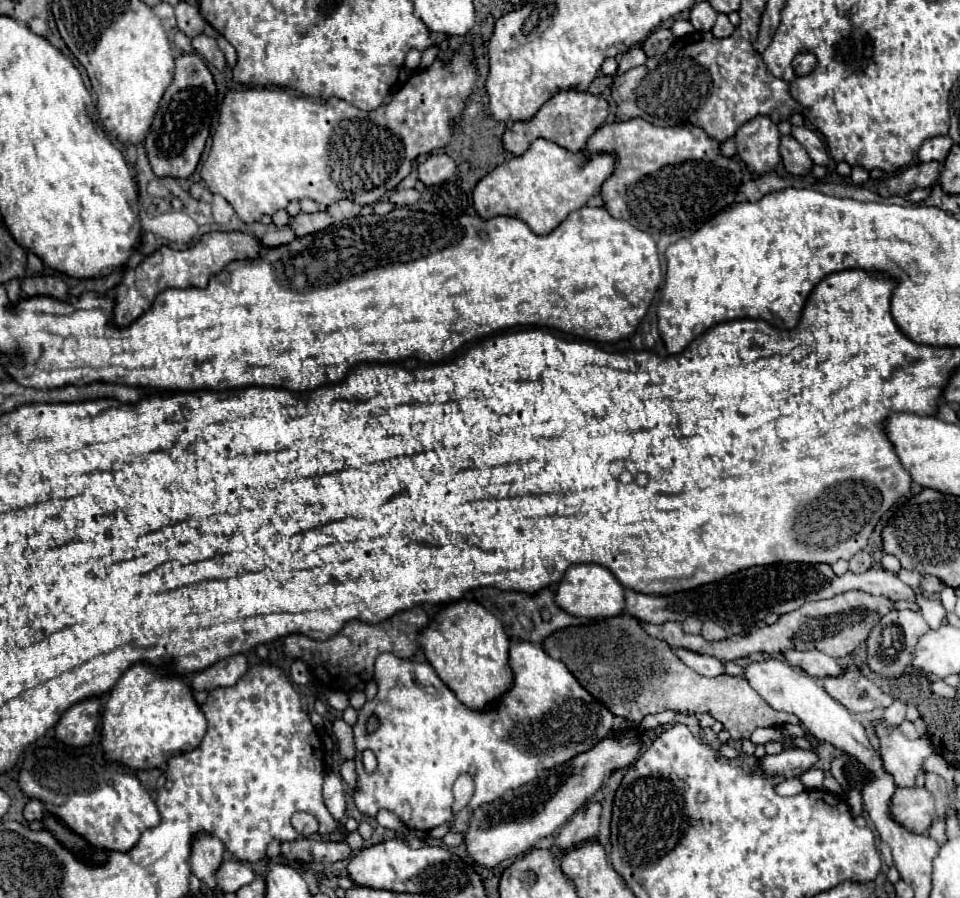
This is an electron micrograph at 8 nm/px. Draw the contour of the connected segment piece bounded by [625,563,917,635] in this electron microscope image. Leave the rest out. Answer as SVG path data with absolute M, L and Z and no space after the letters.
M775 563L775 565L751 567L741 573L729 575L717 583L703 585L685 593L667 595L667 597L625 591L625 613L645 623L665 623L665 621L683 623L687 617L697 617L701 621L719 623L727 631L727 635L747 635L751 629L759 627L769 613L783 615L783 613L799 609L803 603L827 599L831 595L849 591L849 589L863 589L871 595L883 595L893 601L917 599L915 591L909 585L905 585L895 573L889 573L885 569L869 569L863 575L855 575L847 571L843 577L837 577L833 569L823 563L821 565Z

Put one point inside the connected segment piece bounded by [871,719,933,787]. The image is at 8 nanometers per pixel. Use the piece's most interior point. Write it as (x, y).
(903, 758)

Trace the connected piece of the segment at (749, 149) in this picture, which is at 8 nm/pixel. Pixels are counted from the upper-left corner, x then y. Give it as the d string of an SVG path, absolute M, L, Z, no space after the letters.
M757 115L755 119L747 121L743 127L739 127L737 135L735 135L735 141L737 141L737 155L743 163L747 163L747 169L755 175L761 175L761 173L767 173L771 169L775 169L775 165L779 163L781 155L779 155L779 129L777 125L771 121L771 117L767 115Z

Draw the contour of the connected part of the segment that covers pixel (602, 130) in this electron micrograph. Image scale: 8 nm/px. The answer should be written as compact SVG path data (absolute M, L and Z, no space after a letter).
M639 117L601 125L589 137L585 153L617 155L617 167L601 187L605 207L613 217L629 221L651 237L699 229L721 209L735 203L745 177L741 163L725 157L719 141L711 139L701 127L657 127Z

